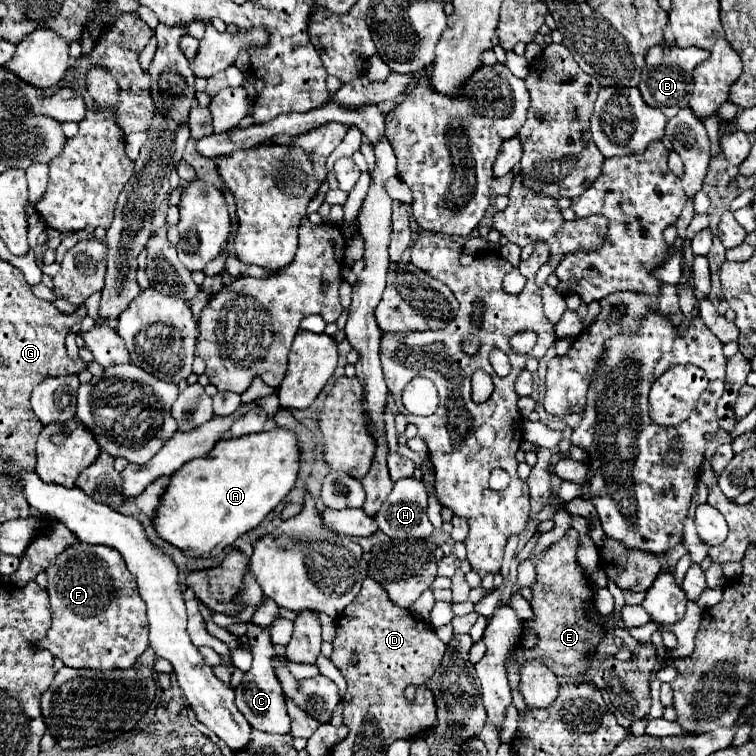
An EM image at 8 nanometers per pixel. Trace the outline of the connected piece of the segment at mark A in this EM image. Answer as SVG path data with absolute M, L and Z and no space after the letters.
M288 428L220 440L206 456L172 474L156 512L156 532L186 556L210 556L214 546L230 546L288 496L298 478L300 454L298 438Z

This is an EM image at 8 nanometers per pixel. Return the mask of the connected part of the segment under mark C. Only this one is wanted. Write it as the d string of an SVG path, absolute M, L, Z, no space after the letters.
M248 624L246 636L249 639L252 654L254 654L254 662L252 662L252 668L244 674L242 684L234 690L236 692L236 706L246 716L250 726L260 728L264 732L278 732L278 734L288 732L290 720L288 720L288 714L286 714L282 686L280 686L280 682L278 682L278 678L274 674L274 668L270 664L270 658L274 654L270 634L266 629L254 626L254 624Z

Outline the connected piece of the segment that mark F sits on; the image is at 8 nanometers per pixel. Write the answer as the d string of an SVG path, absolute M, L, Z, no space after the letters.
M78 542L56 558L54 566L46 570L46 576L52 626L46 638L40 642L40 648L50 650L70 668L92 668L102 672L116 668L132 668L136 658L148 646L148 618L146 604L136 590L136 578L128 572L120 554L116 554L116 550L108 546L92 546Z

